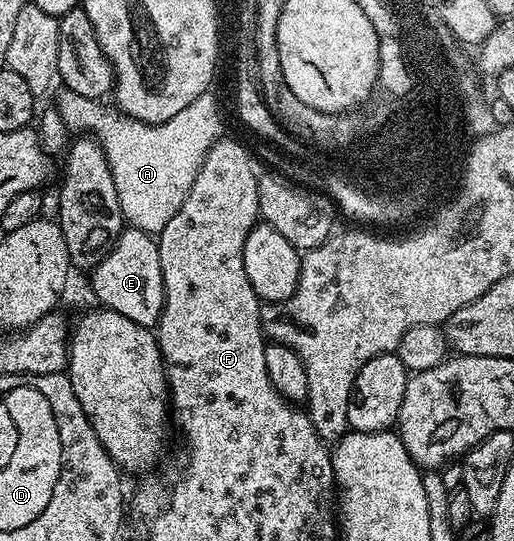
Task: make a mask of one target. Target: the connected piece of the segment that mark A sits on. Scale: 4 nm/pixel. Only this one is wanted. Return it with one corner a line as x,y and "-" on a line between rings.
65,88
59,91
53,95
59,120
71,130
71,135
93,136
108,160
125,225
151,236
161,234
164,224
180,212
180,204
184,204
208,152
223,137
222,114
213,93
201,94
184,112
176,112
172,120
153,126
130,118
117,108
109,110
97,98
79,96

